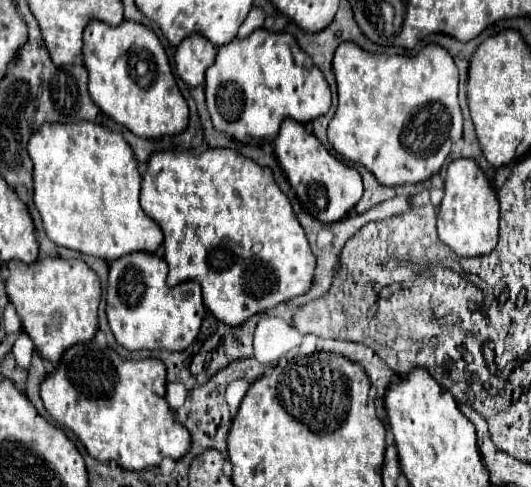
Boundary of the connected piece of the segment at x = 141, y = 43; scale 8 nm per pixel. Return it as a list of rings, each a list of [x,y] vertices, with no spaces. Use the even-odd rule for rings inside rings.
[[[124,19],[116,27],[90,21],[82,39],[84,67],[90,77],[90,97],[102,113],[128,127],[138,137],[164,137],[186,129],[188,105],[182,93],[178,95],[170,61],[152,29],[130,19]]]

